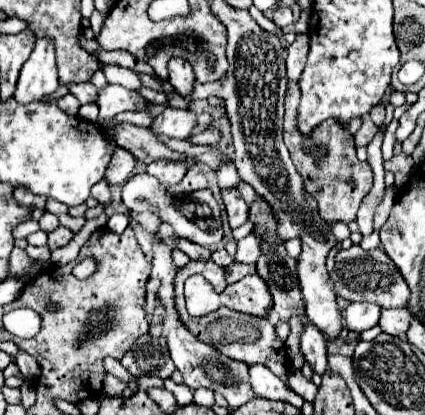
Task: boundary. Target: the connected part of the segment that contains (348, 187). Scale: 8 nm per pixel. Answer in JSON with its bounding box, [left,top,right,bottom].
[283,83,373,223]

